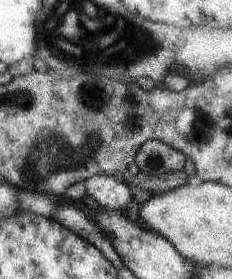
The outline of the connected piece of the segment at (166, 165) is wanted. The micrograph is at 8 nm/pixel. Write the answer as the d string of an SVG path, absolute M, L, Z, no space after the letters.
M154 140L144 142L134 158L139 170L151 176L183 171L186 160L186 156L179 150Z

